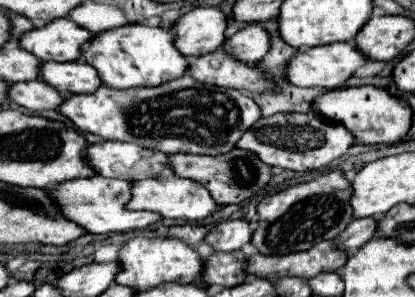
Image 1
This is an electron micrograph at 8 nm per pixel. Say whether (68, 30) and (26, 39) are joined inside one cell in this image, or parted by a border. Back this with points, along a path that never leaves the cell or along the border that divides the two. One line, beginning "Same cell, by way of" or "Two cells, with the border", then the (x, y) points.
Same cell, by way of (64, 29)

